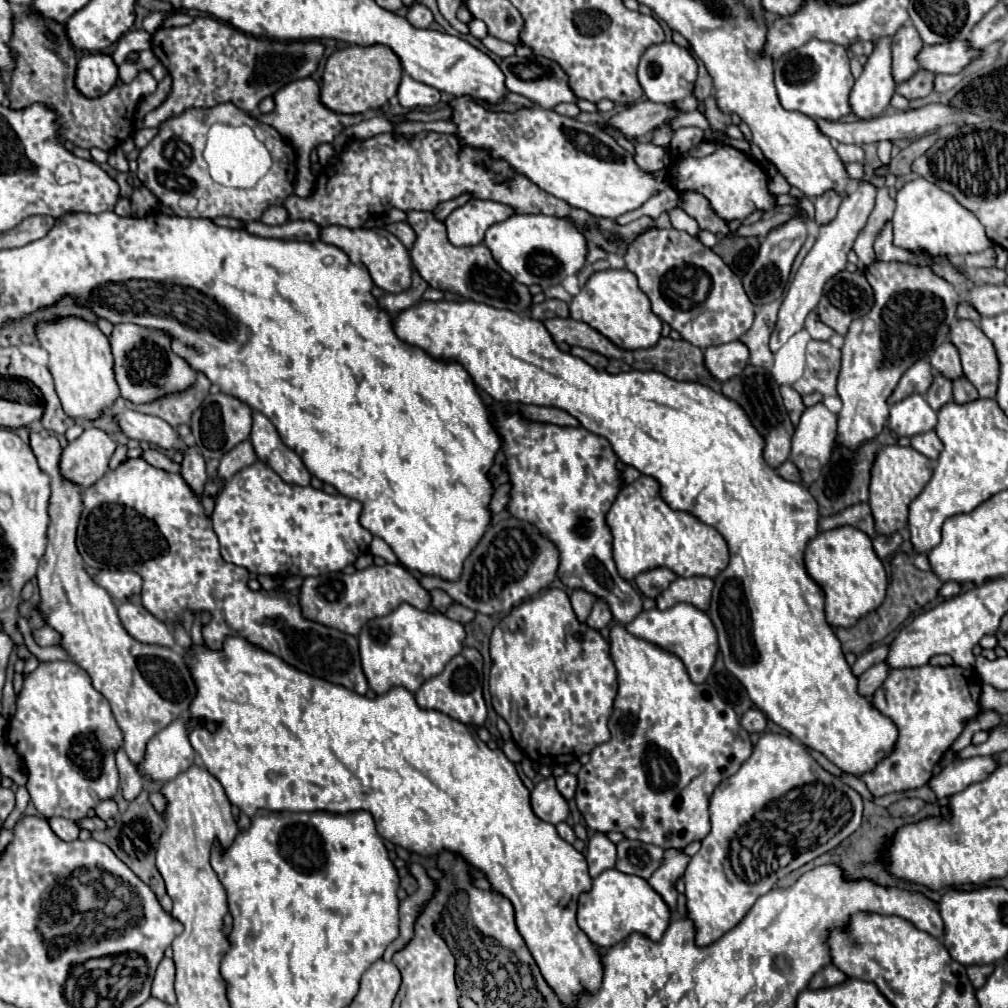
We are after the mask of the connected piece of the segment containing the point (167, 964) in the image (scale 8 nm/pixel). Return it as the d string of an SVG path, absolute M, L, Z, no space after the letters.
M163 958L159 962L157 974L153 978L153 990L151 994L167 1004L175 1004L175 992L173 992L173 982L175 982L175 964L171 958Z

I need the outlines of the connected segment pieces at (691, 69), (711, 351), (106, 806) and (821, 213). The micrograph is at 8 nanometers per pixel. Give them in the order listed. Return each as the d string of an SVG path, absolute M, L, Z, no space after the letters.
M661 42L661 44L649 46L641 56L637 78L645 92L645 98L651 102L677 106L679 112L691 112L699 106L699 100L691 94L697 80L697 62L687 48L681 48L675 42Z
M739 340L721 346L711 346L705 350L705 368L719 382L725 382L741 374L747 362L749 362L749 350Z
M105 800L105 802L99 802L97 804L97 816L101 818L101 820L109 820L109 818L115 818L117 816L117 804L113 802L113 800Z
M827 192L827 194L819 196L817 200L813 200L813 204L815 204L815 222L817 222L817 226L825 226L825 224L829 224L829 220L833 220L833 216L837 216L841 196L835 194L835 192Z

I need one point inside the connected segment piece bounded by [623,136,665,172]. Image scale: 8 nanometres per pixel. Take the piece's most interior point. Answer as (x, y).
(648, 156)

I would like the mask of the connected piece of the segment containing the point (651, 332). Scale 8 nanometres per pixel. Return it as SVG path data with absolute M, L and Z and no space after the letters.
M629 270L595 272L581 288L581 292L573 298L569 310L573 320L589 324L621 350L633 352L651 348L661 338L661 320L653 314L649 298L639 290L635 274L631 274Z

